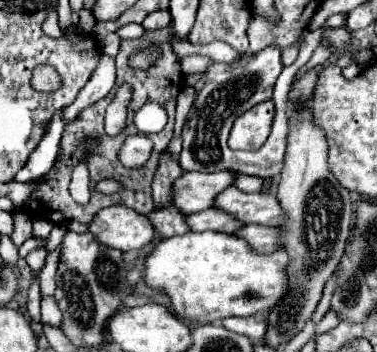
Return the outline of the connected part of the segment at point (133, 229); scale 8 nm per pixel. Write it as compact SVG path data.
M105 207L97 211L89 223L89 233L93 233L101 245L123 253L143 249L155 235L147 217L129 207Z

